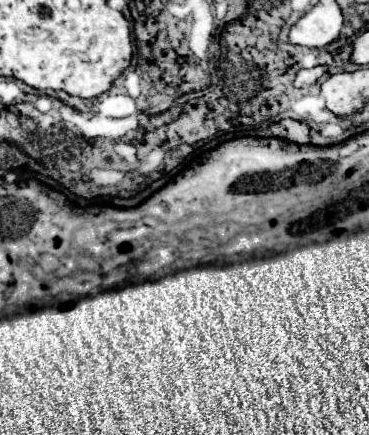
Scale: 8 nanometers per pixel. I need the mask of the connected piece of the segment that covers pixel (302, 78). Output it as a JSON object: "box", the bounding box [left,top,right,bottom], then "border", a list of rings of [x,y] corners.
{"box":[295,65,327,87],"border":[[[317,65],[317,67],[313,67],[313,69],[301,69],[301,71],[297,73],[297,77],[295,77],[295,87],[305,87],[305,85],[315,83],[325,71],[327,71],[325,65]]]}

